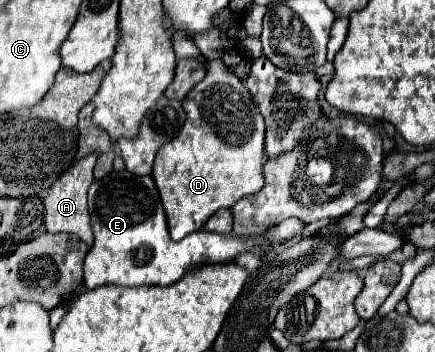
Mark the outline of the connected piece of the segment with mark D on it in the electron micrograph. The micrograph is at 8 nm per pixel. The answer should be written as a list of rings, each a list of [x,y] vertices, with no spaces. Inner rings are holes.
[[[223,59],[207,61],[205,71],[203,81],[183,99],[187,119],[179,135],[159,149],[151,173],[175,241],[199,231],[215,211],[233,207],[241,197],[257,193],[265,183],[265,123],[249,89]]]

